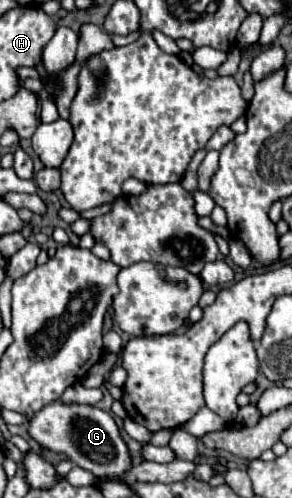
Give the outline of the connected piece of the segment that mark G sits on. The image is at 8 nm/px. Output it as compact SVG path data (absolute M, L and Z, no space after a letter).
M62 400L46 404L42 410L34 412L28 420L28 434L44 448L64 454L76 466L90 470L98 476L114 478L114 474L124 474L126 466L130 466L130 454L120 438L118 426L112 416L96 406L88 404L66 404Z

